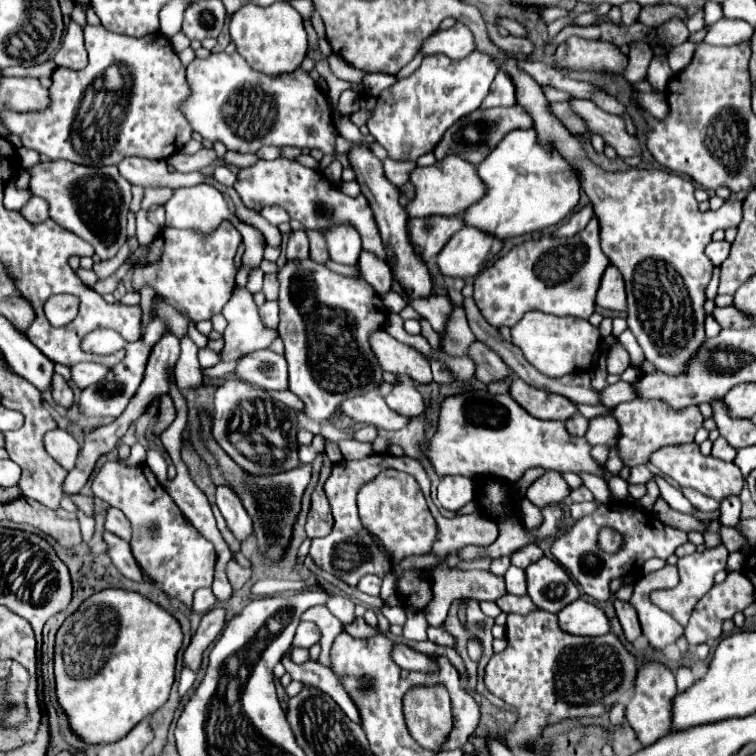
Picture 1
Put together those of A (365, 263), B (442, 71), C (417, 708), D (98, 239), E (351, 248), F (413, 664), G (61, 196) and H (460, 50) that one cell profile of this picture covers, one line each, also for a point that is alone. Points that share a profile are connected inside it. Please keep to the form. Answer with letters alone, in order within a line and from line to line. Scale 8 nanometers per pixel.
A
B
C
D G
E
F
H

